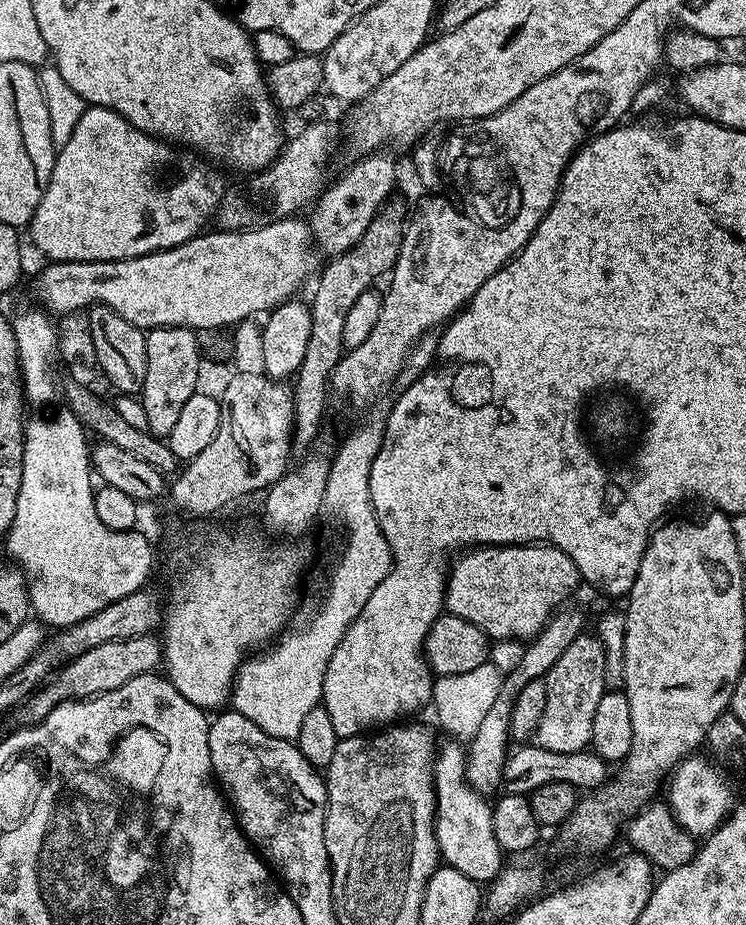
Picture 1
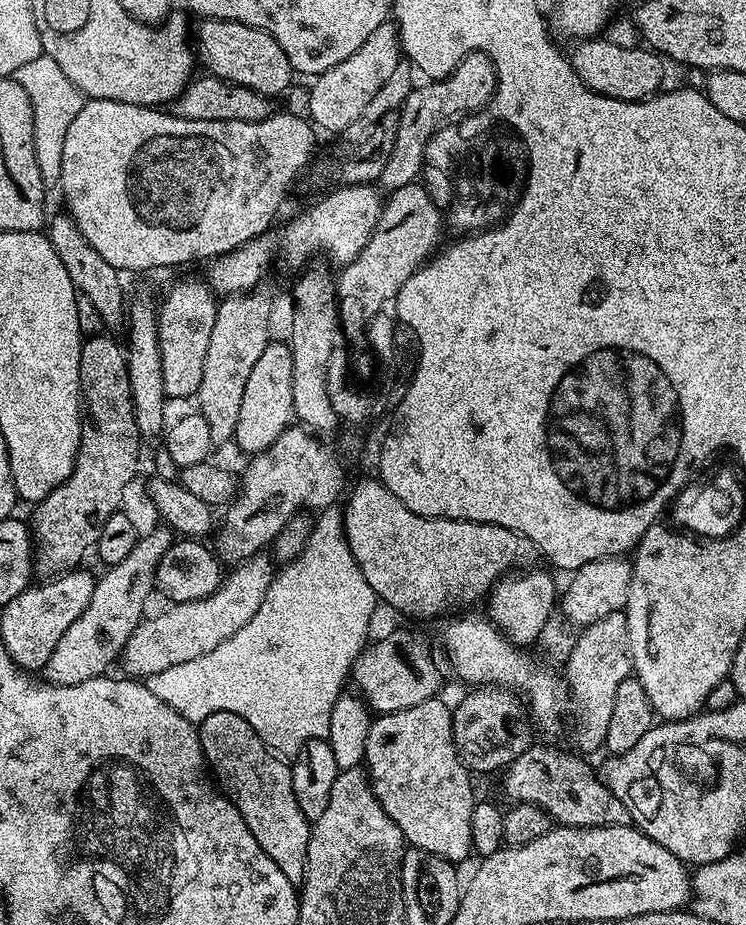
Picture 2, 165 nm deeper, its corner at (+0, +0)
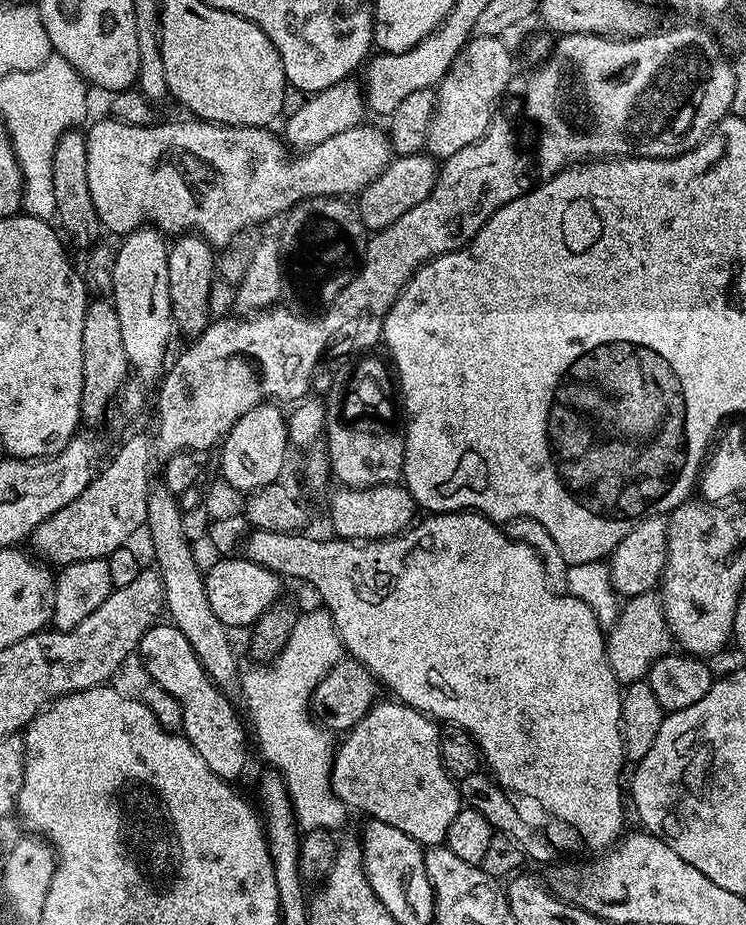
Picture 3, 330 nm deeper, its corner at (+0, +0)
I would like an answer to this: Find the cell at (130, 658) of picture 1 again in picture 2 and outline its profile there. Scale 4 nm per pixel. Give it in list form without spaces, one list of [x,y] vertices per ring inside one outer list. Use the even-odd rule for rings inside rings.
[[[271,555],[250,556],[246,562],[235,565],[229,571],[232,572],[229,576],[227,573],[223,577],[220,588],[214,590],[214,594],[172,604],[165,612],[141,620],[124,646],[122,665],[128,671],[125,673],[132,678],[147,678],[150,674],[158,674],[158,670],[167,670],[169,666],[190,662],[190,658],[202,658],[202,654],[210,654],[214,646],[226,642],[230,634],[238,634],[238,630],[242,630],[242,626],[246,626],[246,622],[258,614],[258,606],[266,602],[266,590],[270,590],[272,577],[277,571]]]

